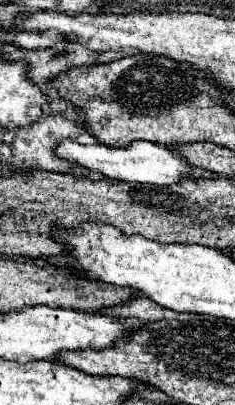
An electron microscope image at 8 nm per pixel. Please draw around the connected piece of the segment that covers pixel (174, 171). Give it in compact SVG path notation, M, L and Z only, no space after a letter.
M64 139L54 153L74 165L86 167L92 173L104 175L108 179L118 179L118 181L128 181L128 183L152 183L152 185L172 185L180 181L180 177L188 177L192 167L184 163L176 153L166 149L164 145L150 143L150 141L132 141L128 147L106 147L100 143L92 145L82 145L72 139Z

